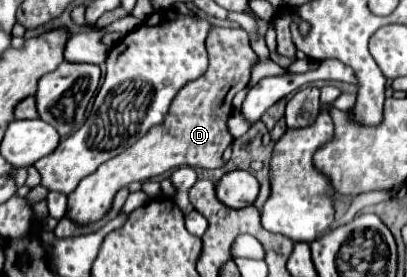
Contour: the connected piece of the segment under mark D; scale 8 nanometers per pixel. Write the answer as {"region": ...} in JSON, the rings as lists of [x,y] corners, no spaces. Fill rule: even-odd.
{"region":[[[213,27],[207,37],[209,69],[203,77],[189,83],[175,97],[163,123],[151,127],[133,147],[125,149],[117,157],[105,161],[95,173],[85,177],[81,185],[67,197],[67,217],[85,225],[101,219],[121,187],[133,181],[145,181],[155,175],[177,167],[201,167],[217,169],[223,167],[223,151],[233,141],[227,121],[233,111],[233,95],[247,87],[251,79],[251,69],[257,63],[257,55],[249,45],[249,37],[243,29],[221,29]]]}

